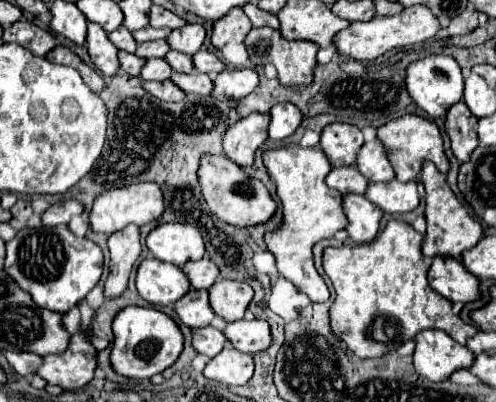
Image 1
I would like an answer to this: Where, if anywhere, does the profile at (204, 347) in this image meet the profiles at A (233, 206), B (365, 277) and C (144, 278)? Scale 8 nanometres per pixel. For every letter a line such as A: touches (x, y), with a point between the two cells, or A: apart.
A: apart
B: apart
C: apart

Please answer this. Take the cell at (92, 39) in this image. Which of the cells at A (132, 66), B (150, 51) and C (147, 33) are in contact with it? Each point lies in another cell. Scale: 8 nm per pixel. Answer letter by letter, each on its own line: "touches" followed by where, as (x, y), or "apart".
A: touches (118, 61)
B: apart
C: apart

